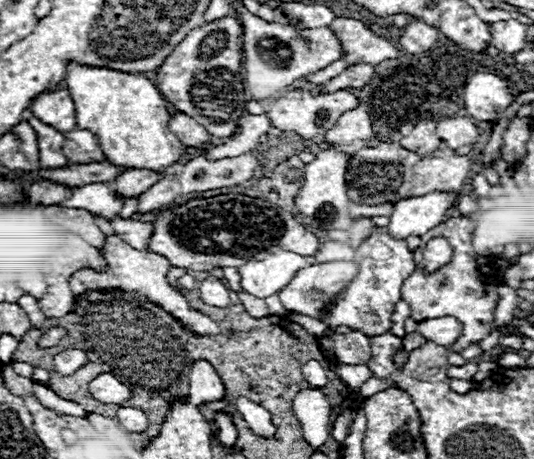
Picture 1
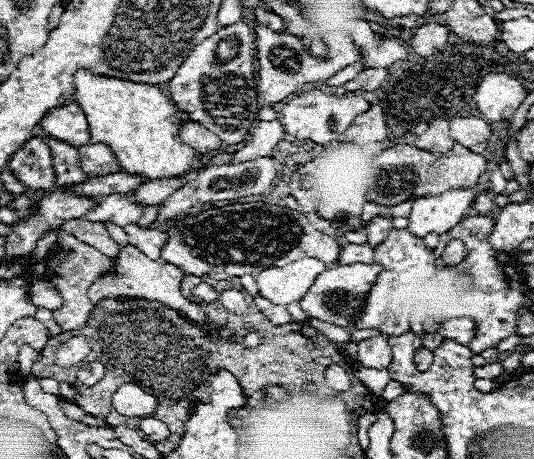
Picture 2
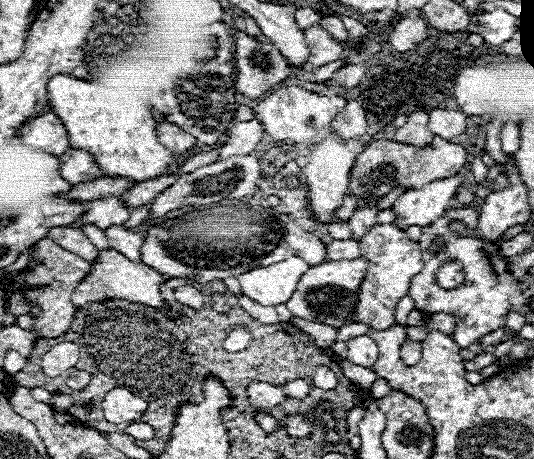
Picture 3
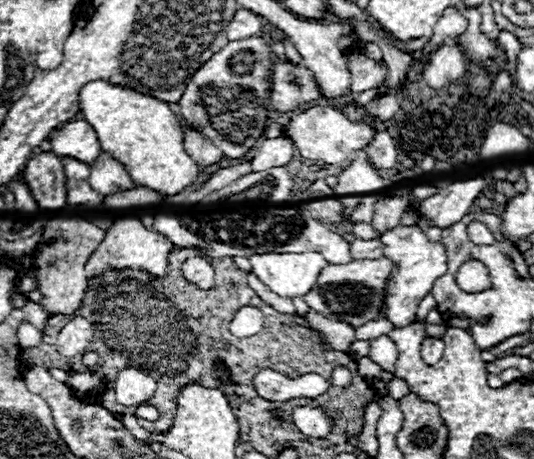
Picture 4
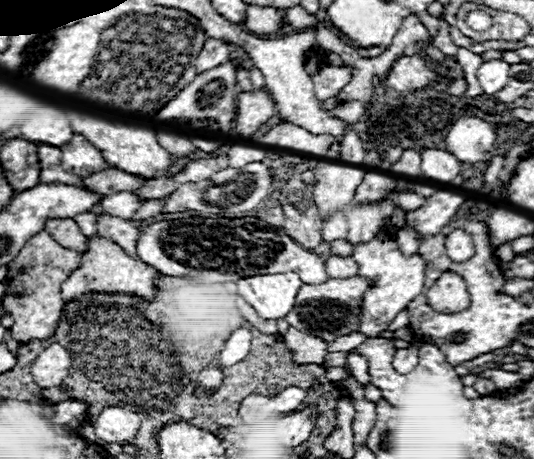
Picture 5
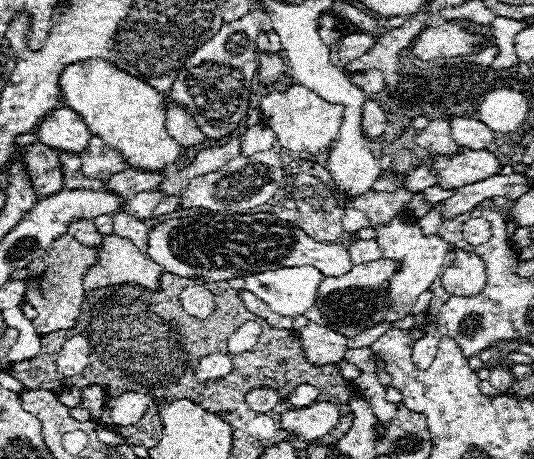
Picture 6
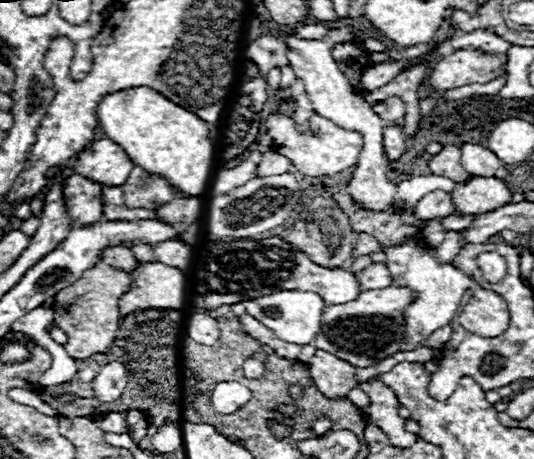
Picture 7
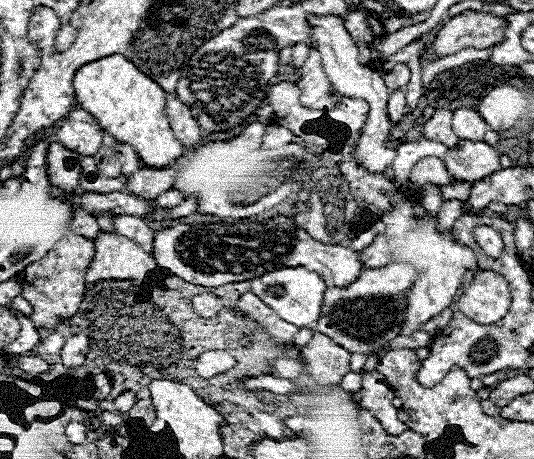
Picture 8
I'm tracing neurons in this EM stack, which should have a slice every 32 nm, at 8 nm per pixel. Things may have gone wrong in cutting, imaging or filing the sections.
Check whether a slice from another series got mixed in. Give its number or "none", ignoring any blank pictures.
none

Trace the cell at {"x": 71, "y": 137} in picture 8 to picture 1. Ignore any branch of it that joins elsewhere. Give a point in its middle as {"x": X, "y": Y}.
{"x": 57, "y": 111}

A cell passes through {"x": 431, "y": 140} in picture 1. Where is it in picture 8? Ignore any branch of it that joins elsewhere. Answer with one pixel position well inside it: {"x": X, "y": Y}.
{"x": 440, "y": 127}

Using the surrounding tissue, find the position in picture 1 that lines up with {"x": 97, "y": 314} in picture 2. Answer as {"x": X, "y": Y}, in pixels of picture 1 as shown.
{"x": 77, "y": 300}

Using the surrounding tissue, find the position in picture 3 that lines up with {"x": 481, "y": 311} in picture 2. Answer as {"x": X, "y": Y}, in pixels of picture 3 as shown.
{"x": 467, "y": 304}

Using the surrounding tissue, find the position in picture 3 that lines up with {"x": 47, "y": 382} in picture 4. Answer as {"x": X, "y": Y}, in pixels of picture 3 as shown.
{"x": 32, "y": 403}

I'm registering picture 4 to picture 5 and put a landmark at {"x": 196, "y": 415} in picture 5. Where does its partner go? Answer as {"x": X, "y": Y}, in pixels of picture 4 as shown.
{"x": 207, "y": 376}

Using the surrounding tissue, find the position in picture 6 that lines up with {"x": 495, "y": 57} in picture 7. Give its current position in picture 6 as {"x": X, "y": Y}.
{"x": 483, "y": 30}

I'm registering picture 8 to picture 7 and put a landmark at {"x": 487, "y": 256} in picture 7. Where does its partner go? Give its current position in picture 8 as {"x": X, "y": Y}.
{"x": 483, "y": 231}

